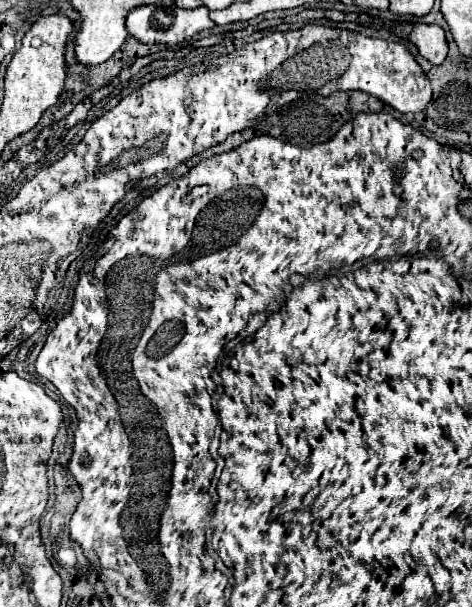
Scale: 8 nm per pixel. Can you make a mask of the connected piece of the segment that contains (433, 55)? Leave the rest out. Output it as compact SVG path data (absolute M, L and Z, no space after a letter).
M412 24L410 34L406 38L418 48L420 56L430 64L440 64L448 54L448 42L444 28L436 24Z

